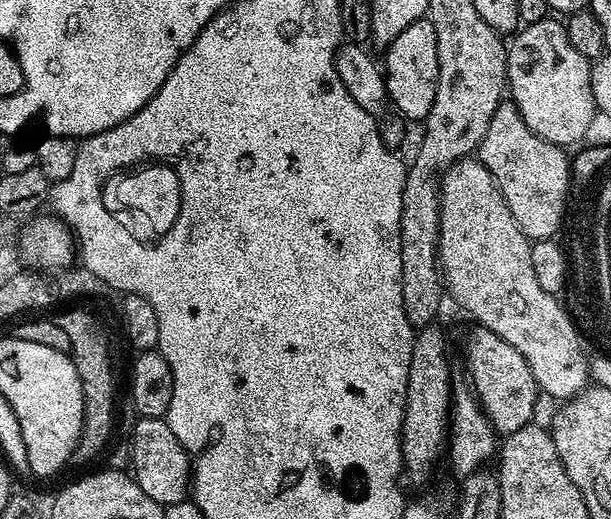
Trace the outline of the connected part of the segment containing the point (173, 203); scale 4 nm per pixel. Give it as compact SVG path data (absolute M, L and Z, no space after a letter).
M149 161L136 169L114 175L107 184L107 195L112 206L130 224L134 223L132 226L135 228L136 238L141 241L161 239L171 229L171 225L175 225L175 217L179 217L181 178L177 176L172 166L164 167L164 165L169 166L161 161Z

